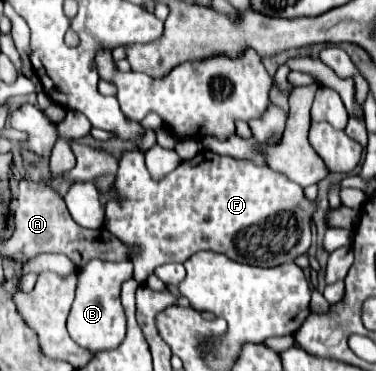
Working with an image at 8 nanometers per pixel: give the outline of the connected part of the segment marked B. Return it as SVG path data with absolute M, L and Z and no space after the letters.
M91 260L78 275L76 299L72 303L72 311L68 317L68 333L70 337L84 349L92 353L108 351L118 347L126 335L126 317L120 305L120 285L132 277L130 261Z

